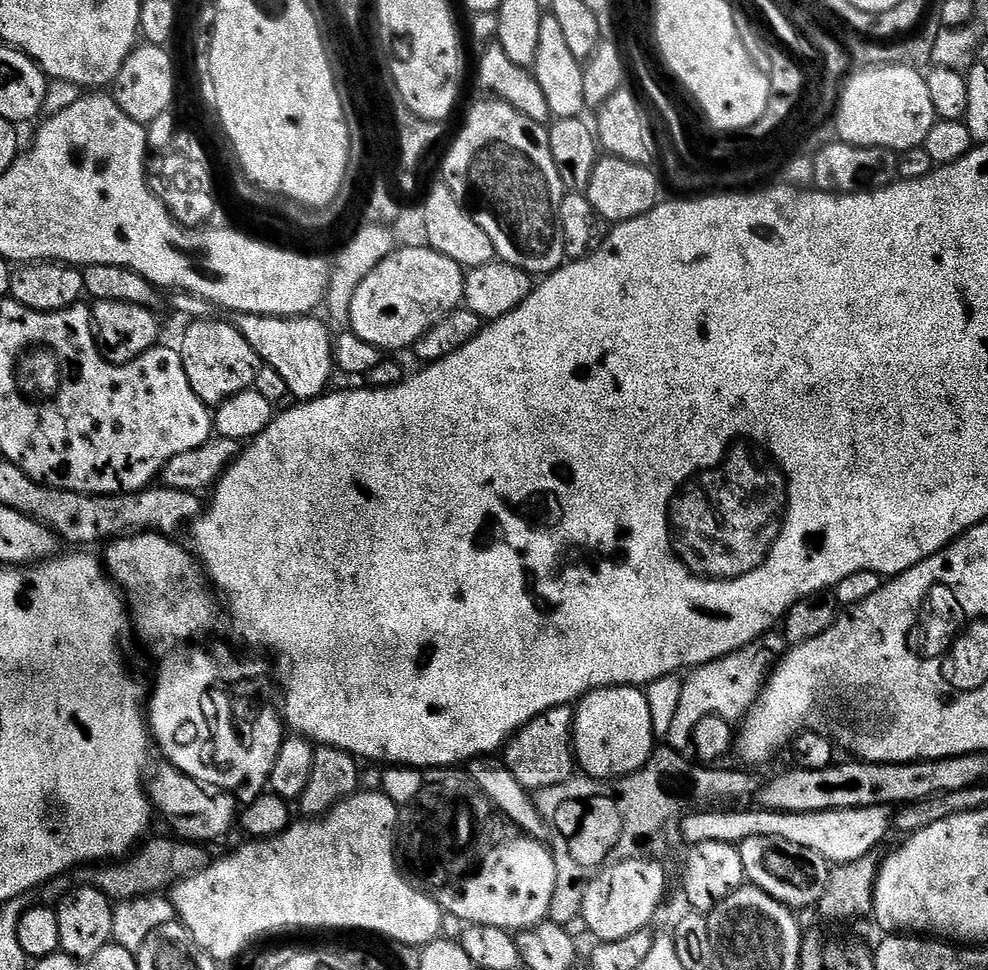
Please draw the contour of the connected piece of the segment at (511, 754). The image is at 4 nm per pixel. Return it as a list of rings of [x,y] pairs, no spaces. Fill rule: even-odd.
[[[569,705],[538,714],[526,726],[522,726],[513,734],[512,739],[502,749],[504,765],[518,778],[523,788],[539,790],[558,786],[562,782],[573,779],[577,771],[576,749],[572,742],[572,727],[576,721],[576,713]]]

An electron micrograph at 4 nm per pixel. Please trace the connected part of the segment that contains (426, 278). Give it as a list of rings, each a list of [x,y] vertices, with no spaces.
[[[427,246],[421,248],[397,247],[395,252],[378,265],[358,286],[358,294],[354,294],[354,302],[350,306],[350,330],[362,342],[370,342],[370,346],[381,350],[387,348],[411,349],[426,330],[430,330],[440,319],[455,312],[461,307],[464,298],[465,269],[458,262],[446,258],[446,254],[438,254]]]

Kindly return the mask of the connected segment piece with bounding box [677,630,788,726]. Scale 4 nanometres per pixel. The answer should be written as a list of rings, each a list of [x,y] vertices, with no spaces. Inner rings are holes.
[[[773,630],[754,644],[693,669],[683,679],[677,723],[693,726],[708,716],[722,717],[731,724],[741,721],[758,701],[768,675],[787,649],[788,643],[783,633]]]

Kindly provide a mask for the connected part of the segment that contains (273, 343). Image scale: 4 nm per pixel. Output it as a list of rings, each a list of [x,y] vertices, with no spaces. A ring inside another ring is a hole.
[[[242,312],[231,317],[231,324],[236,327],[254,346],[261,361],[267,367],[278,370],[282,378],[286,378],[288,395],[293,401],[307,402],[318,396],[325,395],[329,387],[328,379],[334,373],[334,336],[328,333],[328,328],[320,320],[312,320],[311,315],[294,316],[255,316]]]

